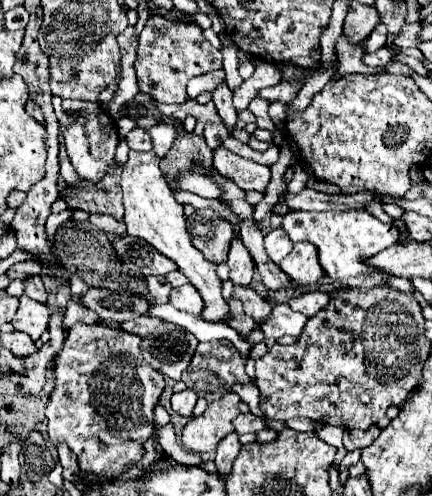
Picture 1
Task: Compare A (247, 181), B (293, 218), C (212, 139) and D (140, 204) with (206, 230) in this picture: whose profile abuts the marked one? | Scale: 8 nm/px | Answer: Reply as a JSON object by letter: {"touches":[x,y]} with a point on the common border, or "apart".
{"A":"apart","B":"apart","C":"apart","D":{"touches":[196,247]}}

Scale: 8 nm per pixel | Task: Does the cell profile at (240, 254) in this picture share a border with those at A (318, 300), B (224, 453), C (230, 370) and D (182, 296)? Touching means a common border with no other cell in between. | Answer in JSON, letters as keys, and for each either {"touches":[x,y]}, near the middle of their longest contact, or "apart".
{"A":"apart","B":"apart","C":"apart","D":"apart"}

